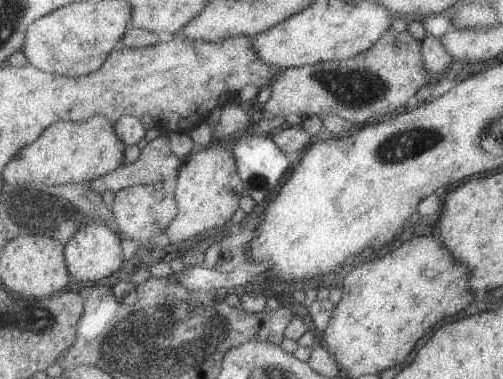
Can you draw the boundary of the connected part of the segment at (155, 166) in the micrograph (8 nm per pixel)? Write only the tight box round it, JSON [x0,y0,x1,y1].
[89,134,185,194]

